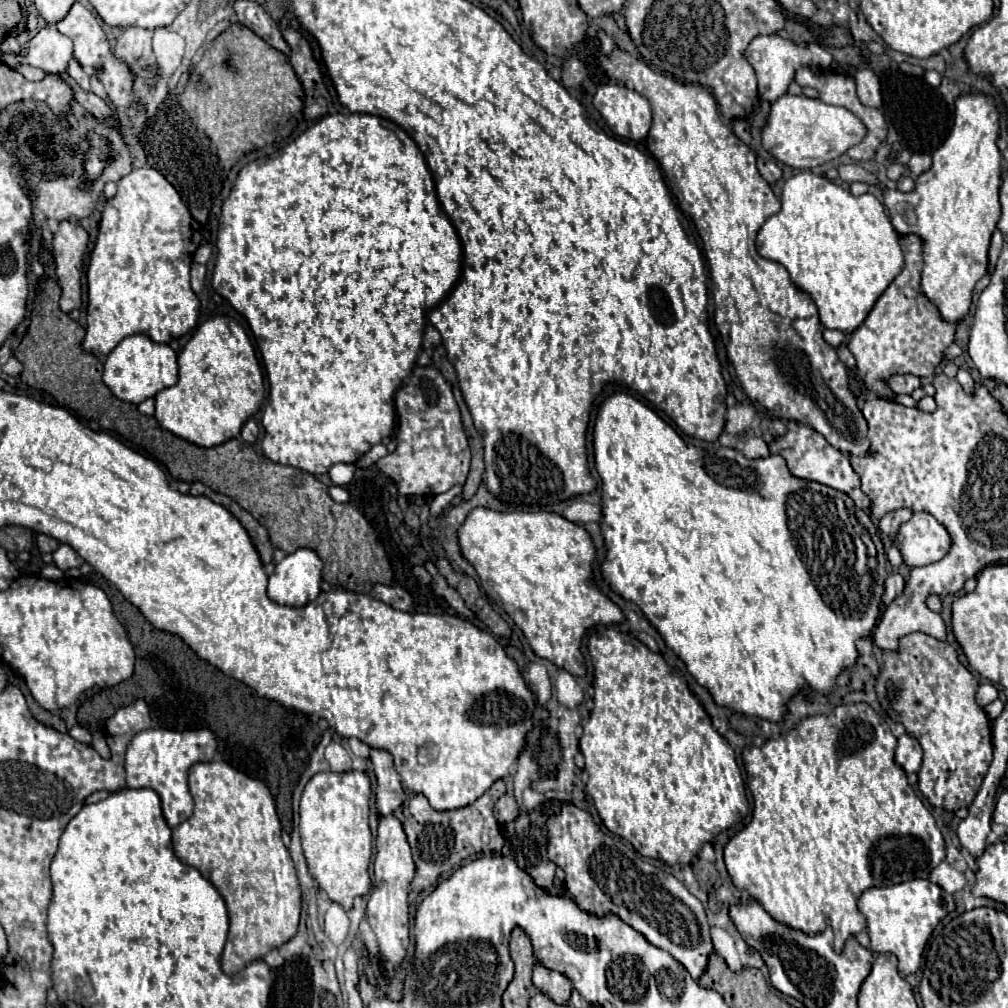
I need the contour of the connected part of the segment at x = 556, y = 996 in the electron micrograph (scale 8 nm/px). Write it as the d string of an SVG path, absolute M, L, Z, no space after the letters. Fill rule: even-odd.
M536 962L532 982L540 992L548 994L556 1004L568 1004L570 992L572 992L572 982L564 974L544 968L544 964Z

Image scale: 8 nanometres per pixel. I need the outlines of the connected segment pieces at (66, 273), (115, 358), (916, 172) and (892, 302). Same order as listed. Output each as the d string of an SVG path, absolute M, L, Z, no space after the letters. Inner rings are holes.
M60 222L60 228L54 234L54 258L58 284L62 288L60 310L66 314L82 306L82 272L86 248L88 232L76 222Z
M146 334L128 336L106 356L102 380L114 392L116 398L124 402L140 404L146 398L156 396L160 390L176 384L178 380L176 352L168 344L158 344L150 340Z
M914 154L910 158L910 164L908 164L908 170L912 176L920 176L922 172L926 172L928 168L932 166L932 158L928 154Z
M900 236L900 242L904 242L902 272L878 298L862 326L858 326L848 340L848 348L856 358L858 378L864 382L866 390L884 400L896 398L896 394L886 384L890 376L914 374L924 378L934 374L936 366L944 360L944 350L954 342L956 334L956 324L946 322L940 312L936 312L936 306L920 292L920 276L924 264L920 236Z

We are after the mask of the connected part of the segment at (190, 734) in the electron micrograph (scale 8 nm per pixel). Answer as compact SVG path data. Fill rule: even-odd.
M208 728L200 730L142 730L138 732L132 742L128 744L126 752L126 786L128 788L152 788L158 792L162 800L164 818L170 828L178 826L182 820L188 820L188 816L194 810L194 800L188 792L188 770L192 764L206 760L212 762L212 756L216 752L216 738Z

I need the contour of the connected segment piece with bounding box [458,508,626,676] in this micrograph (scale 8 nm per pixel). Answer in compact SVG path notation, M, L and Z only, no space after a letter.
M474 508L458 530L458 540L464 558L476 568L486 594L506 610L514 624L524 632L532 650L540 658L554 662L558 668L572 672L572 676L586 674L584 656L580 650L586 630L597 625L626 622L622 610L594 584L592 572L596 548L590 534L560 514L544 510L502 514L488 508Z

